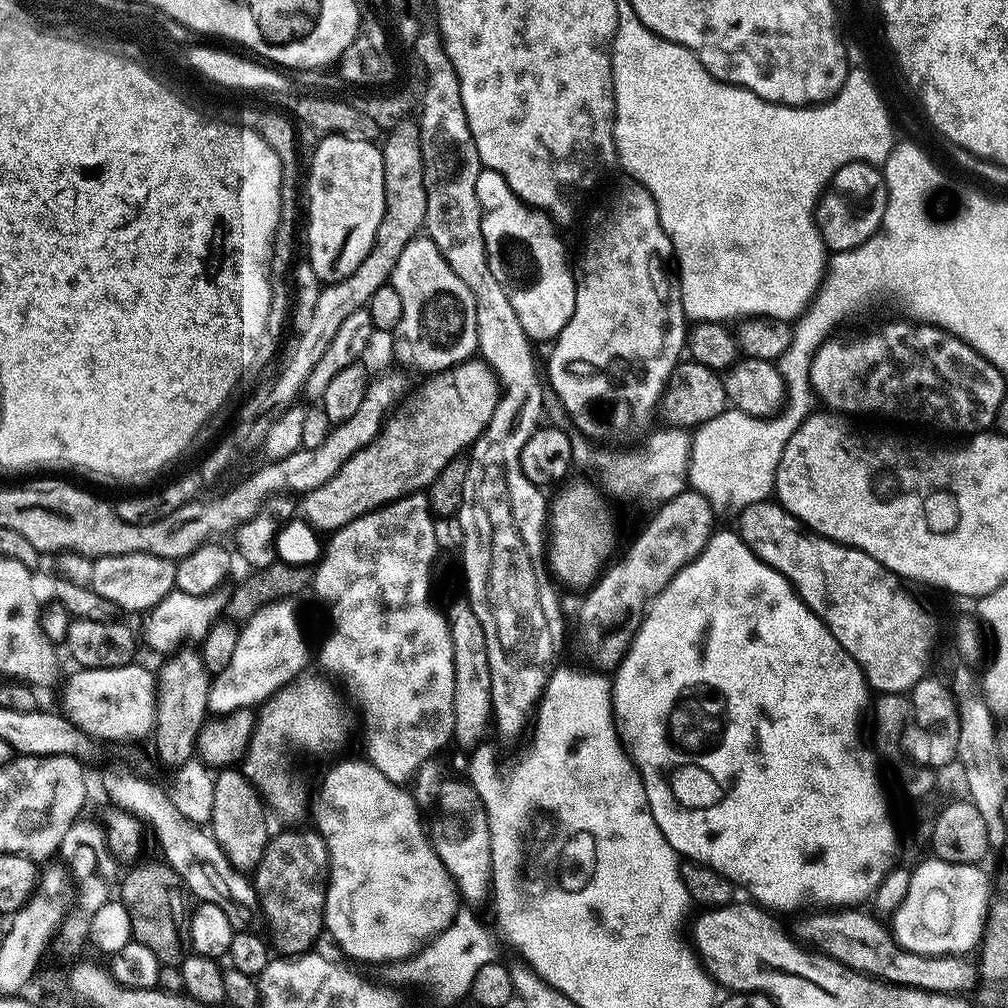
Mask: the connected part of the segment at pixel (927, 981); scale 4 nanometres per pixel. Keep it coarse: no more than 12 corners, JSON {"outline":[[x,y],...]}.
{"outline":[[852,906],[790,927],[801,945],[886,984],[968,994],[967,955],[923,956]]}

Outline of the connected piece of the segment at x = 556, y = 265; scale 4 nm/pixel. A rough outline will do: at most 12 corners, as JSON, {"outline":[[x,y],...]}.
{"outline":[[481,170],[482,238],[529,340],[576,305],[557,225]]}

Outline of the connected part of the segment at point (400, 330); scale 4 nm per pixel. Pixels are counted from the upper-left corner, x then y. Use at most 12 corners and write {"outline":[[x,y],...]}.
{"outline":[[427,234],[399,255],[391,337],[435,374],[477,355],[474,294]]}

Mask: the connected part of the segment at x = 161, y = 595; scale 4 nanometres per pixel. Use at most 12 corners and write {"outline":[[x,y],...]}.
{"outline":[[92,560],[91,587],[123,612],[147,613],[176,588],[176,561]]}

